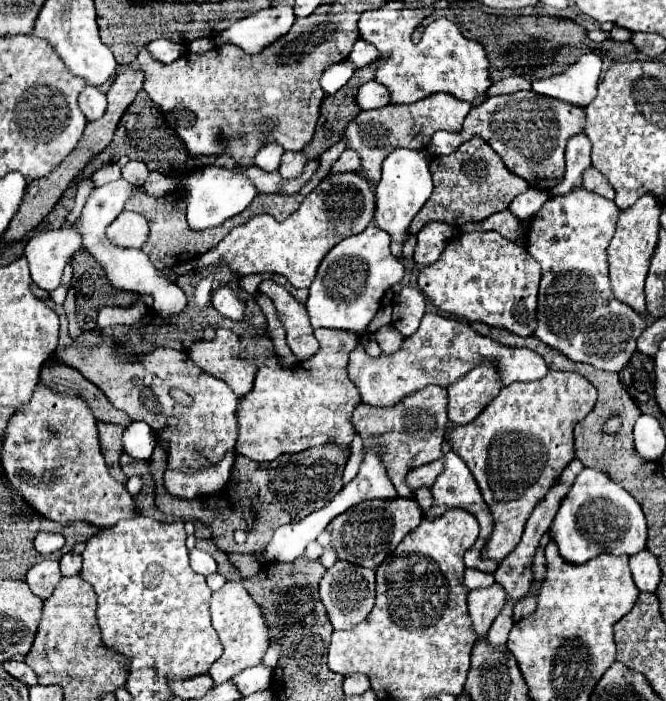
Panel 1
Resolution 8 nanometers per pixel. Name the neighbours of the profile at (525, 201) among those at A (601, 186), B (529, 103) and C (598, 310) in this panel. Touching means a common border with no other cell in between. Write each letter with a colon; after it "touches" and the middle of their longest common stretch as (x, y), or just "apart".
A: apart
B: touches (540, 188)
C: touches (541, 206)

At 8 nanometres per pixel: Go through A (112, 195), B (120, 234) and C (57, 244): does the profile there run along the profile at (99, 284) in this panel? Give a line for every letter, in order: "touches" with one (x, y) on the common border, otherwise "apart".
A: touches (106, 275)
B: apart
C: touches (72, 254)

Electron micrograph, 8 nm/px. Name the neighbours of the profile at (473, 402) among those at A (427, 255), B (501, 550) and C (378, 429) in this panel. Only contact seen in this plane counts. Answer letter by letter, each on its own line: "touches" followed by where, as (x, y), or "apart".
A: apart
B: touches (481, 412)
C: touches (447, 404)

